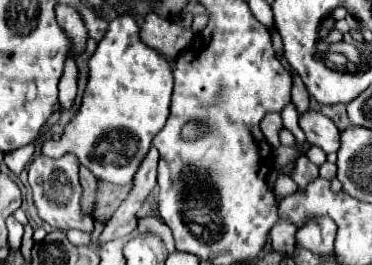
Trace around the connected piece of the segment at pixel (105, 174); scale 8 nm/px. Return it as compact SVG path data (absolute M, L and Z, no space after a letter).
M117 16L111 24L103 40L97 44L95 54L89 58L89 80L83 94L83 102L79 112L65 126L61 138L57 142L47 140L43 144L43 154L49 158L61 158L65 154L73 154L79 158L83 166L87 166L93 176L101 182L111 182L117 186L131 186L137 168L141 166L145 154L151 148L153 136L165 126L171 106L171 90L173 90L173 72L171 64L157 54L153 48L145 46L139 36L139 28L133 16Z

